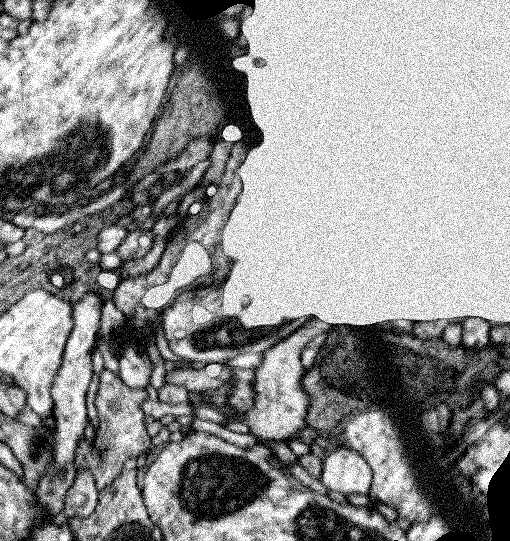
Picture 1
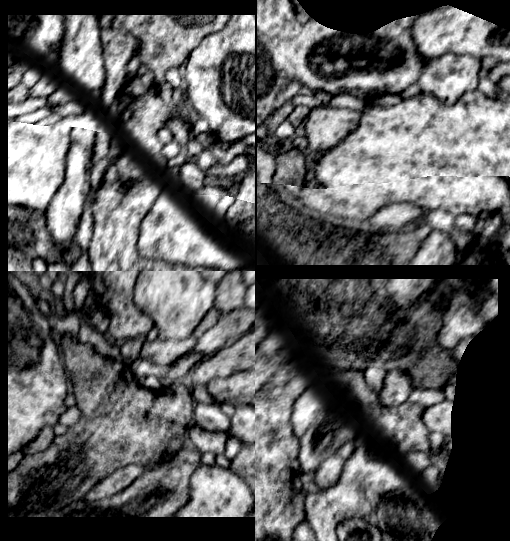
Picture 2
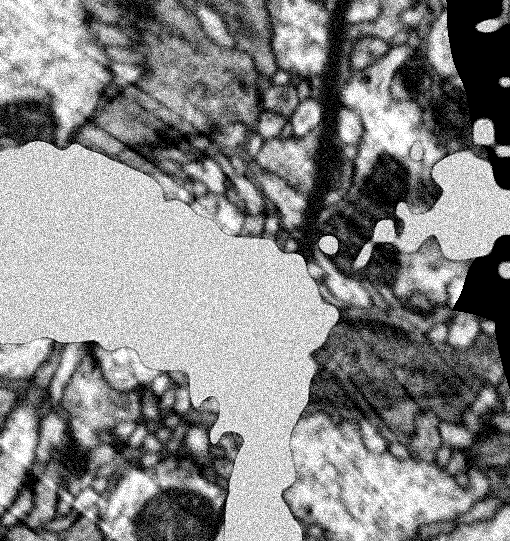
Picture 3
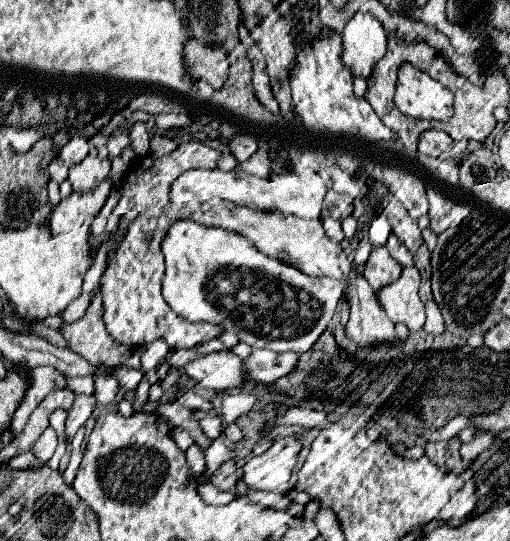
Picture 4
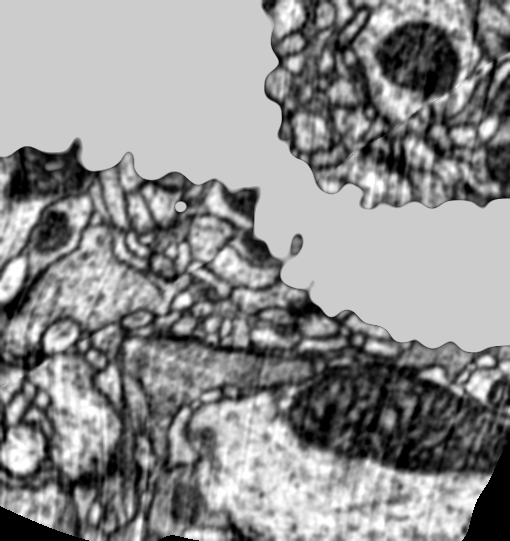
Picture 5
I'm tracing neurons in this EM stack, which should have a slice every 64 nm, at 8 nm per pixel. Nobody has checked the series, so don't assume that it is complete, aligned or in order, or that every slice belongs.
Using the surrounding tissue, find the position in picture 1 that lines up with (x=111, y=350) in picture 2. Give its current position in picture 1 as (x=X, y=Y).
(x=200, y=155)

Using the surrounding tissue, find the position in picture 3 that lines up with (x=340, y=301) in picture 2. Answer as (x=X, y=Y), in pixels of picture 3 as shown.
(x=383, y=378)

